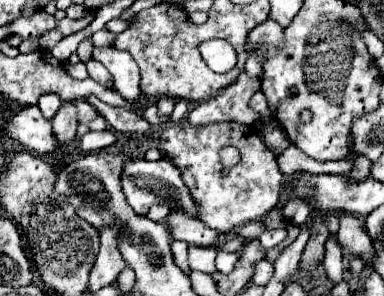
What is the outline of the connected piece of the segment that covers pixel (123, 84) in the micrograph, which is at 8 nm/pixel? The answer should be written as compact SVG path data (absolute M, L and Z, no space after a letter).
M95 47L93 59L101 61L107 71L113 75L113 89L125 97L131 105L139 105L141 89L139 89L139 67L133 57L125 51L117 51L113 47Z

